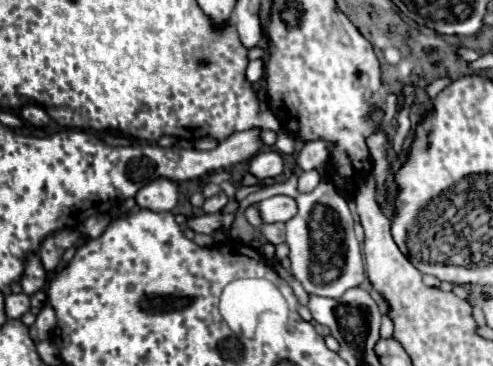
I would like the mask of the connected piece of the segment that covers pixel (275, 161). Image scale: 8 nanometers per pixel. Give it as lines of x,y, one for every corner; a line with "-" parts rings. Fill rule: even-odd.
276,150
260,152
250,160
250,172
260,180
276,178
278,174
282,174
282,170
284,170
284,160

